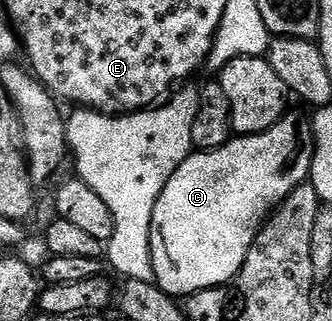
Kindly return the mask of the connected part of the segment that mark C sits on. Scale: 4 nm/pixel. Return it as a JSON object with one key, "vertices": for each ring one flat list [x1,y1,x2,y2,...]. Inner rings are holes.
{"vertices":[[294,113,284,115,259,135,233,137,224,147,188,155,173,177,169,177,153,209,151,256,158,287,166,295,186,297,228,283,241,269,253,241,259,236,259,228,270,219,272,211,282,205,293,189,308,182,314,156,312,124,302,123]]}

